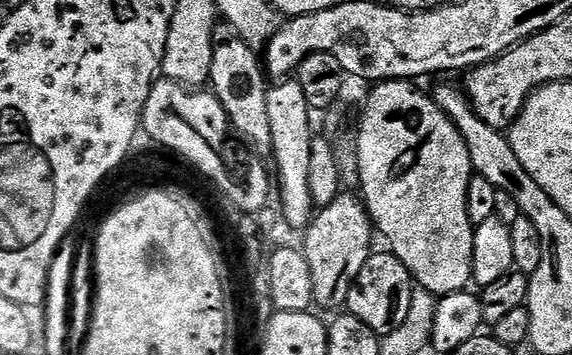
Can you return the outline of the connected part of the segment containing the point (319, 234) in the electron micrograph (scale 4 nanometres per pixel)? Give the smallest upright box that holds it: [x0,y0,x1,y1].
[304,194,376,309]

